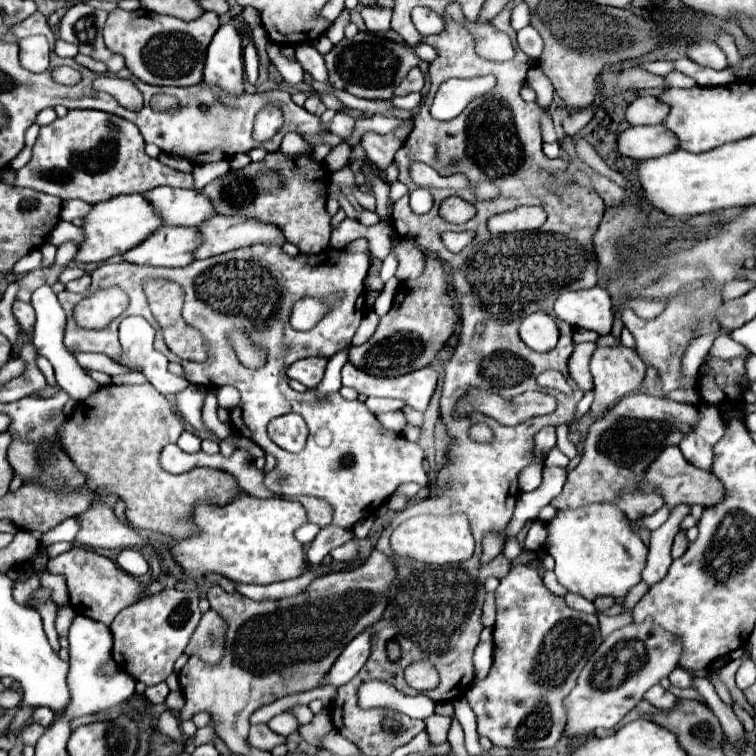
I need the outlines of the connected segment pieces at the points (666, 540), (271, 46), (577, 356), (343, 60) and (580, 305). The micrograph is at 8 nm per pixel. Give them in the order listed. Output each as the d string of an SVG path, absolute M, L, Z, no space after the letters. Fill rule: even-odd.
M681 504L681 506L671 510L669 520L661 528L651 532L651 538L649 538L649 558L647 558L647 566L643 570L643 582L647 582L649 586L659 582L667 574L667 570L669 570L671 562L673 562L673 558L671 558L673 538L675 538L675 534L681 528L683 518L689 516L689 514L691 514L691 508Z
M269 42L266 46L268 57L274 63L284 81L298 84L304 80L304 70L296 60L288 60L281 54L280 45Z
M595 342L575 344L575 350L569 358L569 374L583 392L593 388L593 378L591 378L591 372L589 372L589 360L591 360L595 348L597 348Z
M343 38L339 44L333 46L327 58L329 70L329 84L339 90L345 90L357 98L367 100L389 100L393 98L395 86L403 80L407 70L417 66L417 56L413 54L411 46L387 42L381 38Z
M595 286L583 292L565 292L555 302L557 318L575 328L595 330L601 336L611 332L613 304L607 290Z

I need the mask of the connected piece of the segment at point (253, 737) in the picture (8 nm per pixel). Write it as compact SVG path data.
M253 724L251 730L249 730L249 736L247 736L247 742L259 750L271 750L275 748L277 744L283 744L285 738L283 736L277 736L275 732L271 732L267 728L267 724Z

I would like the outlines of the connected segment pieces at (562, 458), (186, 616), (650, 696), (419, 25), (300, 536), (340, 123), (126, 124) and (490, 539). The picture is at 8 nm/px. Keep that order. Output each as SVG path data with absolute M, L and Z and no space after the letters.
M555 446L544 460L544 467L550 465L568 465L570 459Z
M165 588L151 598L139 600L127 608L123 608L111 628L113 634L113 660L119 670L127 672L135 680L153 686L163 682L171 672L175 660L183 654L189 636L193 634L201 612L199 612L199 590L181 592L175 588Z
M661 684L653 686L651 690L647 690L645 700L649 700L653 706L661 708L661 710L671 710L673 706L677 706L677 696L673 696L669 690L665 690Z
M425 8L425 14L413 14L413 24L421 35L441 34L445 30L443 16L431 8Z
M305 524L305 526L301 526L301 528L295 532L295 538L297 538L301 544L311 544L311 542L313 542L313 538L317 536L317 532L319 532L319 530L321 530L319 526Z
M337 112L335 118L329 122L329 130L333 130L335 134L347 138L351 134L351 130L353 130L353 124L355 124L355 120L351 116L347 116L343 112Z
M69 110L65 118L41 128L29 164L15 172L15 186L33 188L61 200L81 198L89 204L119 194L141 194L157 186L193 188L191 174L149 158L143 148L145 140L133 122L101 110Z
M487 534L487 538L483 540L483 556L481 556L481 562L489 562L495 554L499 554L499 550L503 548L505 540L499 540L495 538L495 534Z

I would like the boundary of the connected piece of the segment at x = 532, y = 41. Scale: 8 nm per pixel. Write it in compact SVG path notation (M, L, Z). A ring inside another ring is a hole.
M525 26L517 32L517 42L519 42L519 48L531 56L533 60L537 60L541 56L541 50L543 50L543 40L539 36L539 32L533 28L533 26Z

